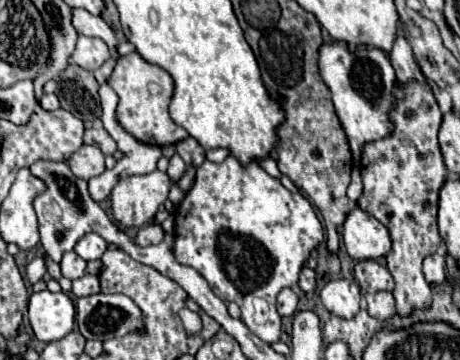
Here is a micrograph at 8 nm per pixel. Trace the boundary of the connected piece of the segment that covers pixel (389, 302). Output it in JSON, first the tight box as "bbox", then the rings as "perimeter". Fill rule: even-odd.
{"bbox":[364,291,396,321],"perimeter":[[[378,291],[378,293],[366,293],[364,295],[368,301],[368,313],[380,321],[388,319],[394,315],[396,305],[394,305],[394,295],[390,291]]]}

